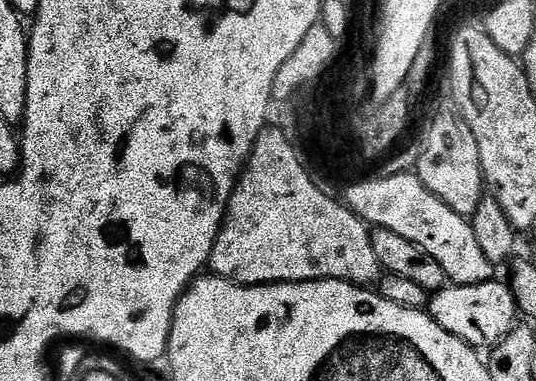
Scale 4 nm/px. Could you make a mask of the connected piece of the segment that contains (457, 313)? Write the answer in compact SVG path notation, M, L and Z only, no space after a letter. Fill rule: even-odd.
M493 280L482 284L457 286L449 284L431 295L426 312L450 336L462 340L480 352L491 351L517 325L516 301L509 285Z

